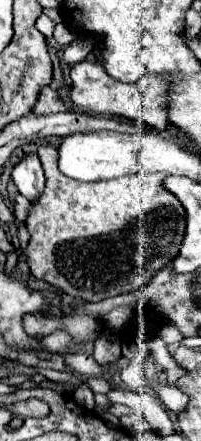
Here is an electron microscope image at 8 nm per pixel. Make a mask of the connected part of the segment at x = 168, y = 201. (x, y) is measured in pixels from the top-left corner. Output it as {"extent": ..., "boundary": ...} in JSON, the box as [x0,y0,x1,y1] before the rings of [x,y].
{"extent":[23,144,185,302],"boundary":[[[41,144],[39,160],[45,170],[45,190],[41,198],[31,206],[25,220],[29,232],[29,244],[23,250],[23,256],[29,256],[31,274],[47,284],[63,290],[65,294],[99,302],[117,294],[143,288],[153,272],[163,266],[169,266],[171,260],[179,254],[179,246],[185,232],[185,212],[179,198],[163,190],[163,180],[167,174],[129,174],[113,180],[101,182],[79,182],[67,178],[57,166],[57,148]]]}

